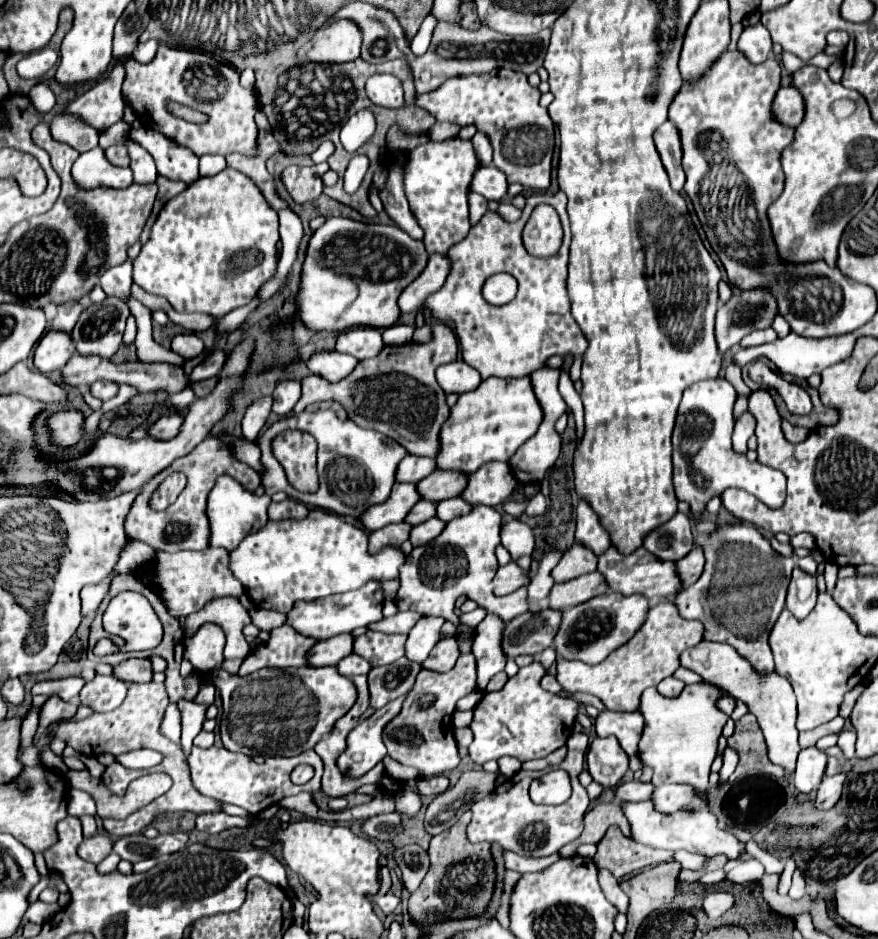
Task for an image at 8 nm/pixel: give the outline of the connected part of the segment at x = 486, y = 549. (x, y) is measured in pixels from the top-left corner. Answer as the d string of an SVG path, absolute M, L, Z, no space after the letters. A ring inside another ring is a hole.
M477 504L471 514L459 516L447 524L447 528L429 544L413 548L399 574L399 590L395 598L397 610L415 610L421 616L443 616L456 627L458 639L474 639L475 629L462 625L453 606L459 596L475 600L487 592L493 592L493 576L499 568L495 548L501 544L501 514L495 508Z

